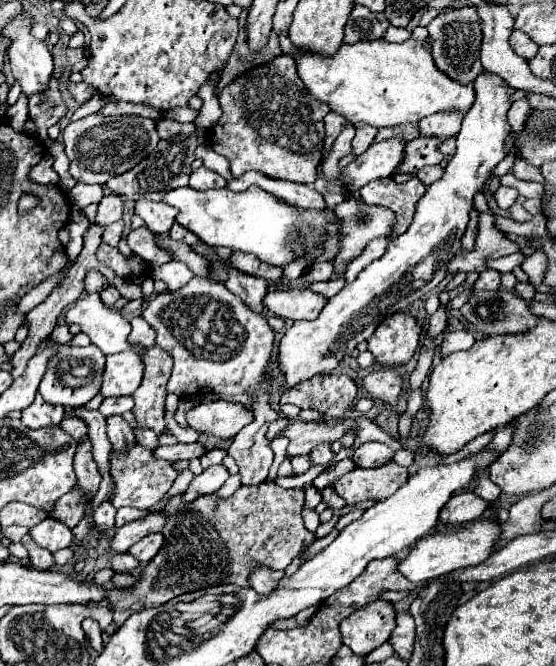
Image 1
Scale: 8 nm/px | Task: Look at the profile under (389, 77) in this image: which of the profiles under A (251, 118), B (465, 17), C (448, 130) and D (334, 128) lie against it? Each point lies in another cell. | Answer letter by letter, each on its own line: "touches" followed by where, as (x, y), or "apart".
A: touches (308, 88)
B: touches (445, 74)
C: touches (439, 112)
D: touches (343, 115)

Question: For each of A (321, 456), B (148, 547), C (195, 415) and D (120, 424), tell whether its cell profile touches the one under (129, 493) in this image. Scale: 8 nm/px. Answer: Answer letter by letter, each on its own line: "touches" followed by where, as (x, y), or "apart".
A: apart
B: apart
C: apart
D: touches (124, 449)

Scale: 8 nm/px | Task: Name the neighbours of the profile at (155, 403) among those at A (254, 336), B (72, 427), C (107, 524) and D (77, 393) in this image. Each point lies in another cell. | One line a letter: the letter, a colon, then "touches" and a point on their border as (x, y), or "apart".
A: touches (172, 365)
B: apart
C: apart
D: apart

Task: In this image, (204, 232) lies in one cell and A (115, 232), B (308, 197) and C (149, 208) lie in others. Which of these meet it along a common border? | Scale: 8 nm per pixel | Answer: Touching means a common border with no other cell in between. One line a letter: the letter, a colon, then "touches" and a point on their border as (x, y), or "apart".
A: apart
B: touches (276, 197)
C: touches (172, 206)

